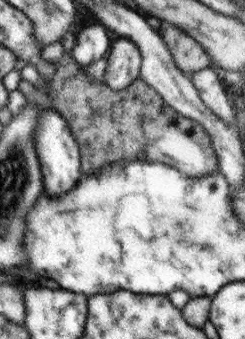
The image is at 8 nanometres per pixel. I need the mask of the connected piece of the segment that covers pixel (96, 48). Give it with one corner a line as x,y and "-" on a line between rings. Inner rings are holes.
96,23
77,34
71,58
84,70
84,66
90,66
93,62
106,57
110,48
110,38
106,28

